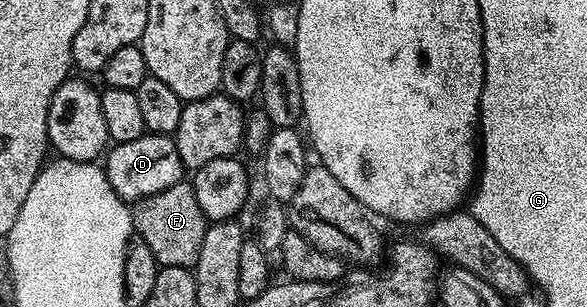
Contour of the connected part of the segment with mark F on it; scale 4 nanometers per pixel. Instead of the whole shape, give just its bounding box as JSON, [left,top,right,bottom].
[132,182,207,269]

